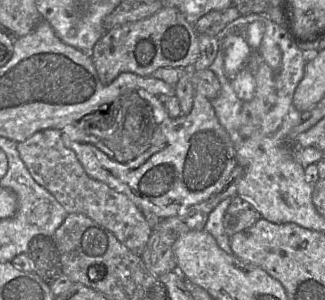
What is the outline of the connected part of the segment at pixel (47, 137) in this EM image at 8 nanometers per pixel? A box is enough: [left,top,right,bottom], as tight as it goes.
[19,129,153,256]

